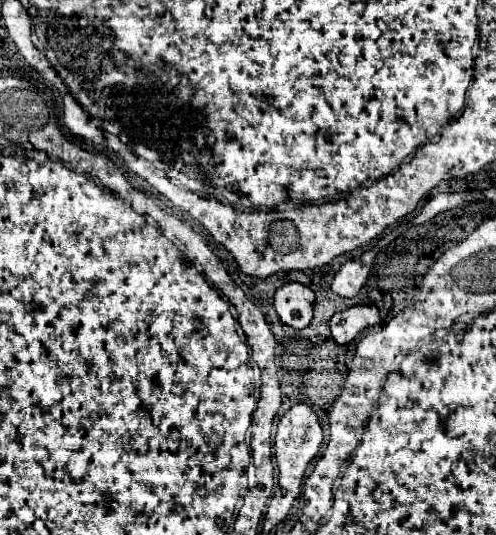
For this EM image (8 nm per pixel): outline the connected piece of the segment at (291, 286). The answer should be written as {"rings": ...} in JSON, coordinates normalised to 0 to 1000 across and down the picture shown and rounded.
{"rings":[[[577,527],[552,550],[552,576],[565,598],[597,617],[617,613],[629,598],[633,542],[605,527]]]}

